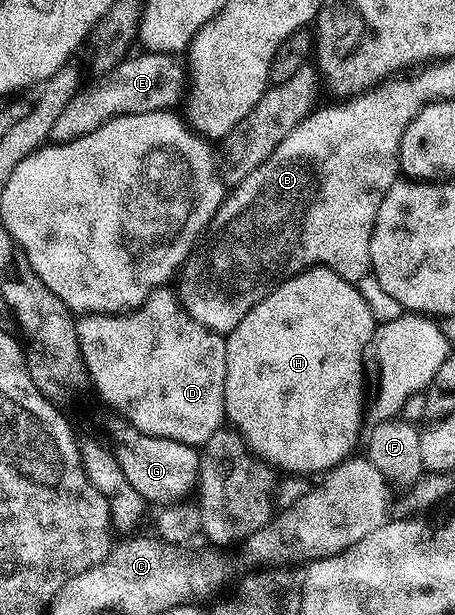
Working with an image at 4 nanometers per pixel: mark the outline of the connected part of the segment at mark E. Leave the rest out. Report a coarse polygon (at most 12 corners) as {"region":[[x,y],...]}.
{"region":[[142,51],[75,93],[55,142],[113,117],[170,111],[188,89],[177,56]]}

